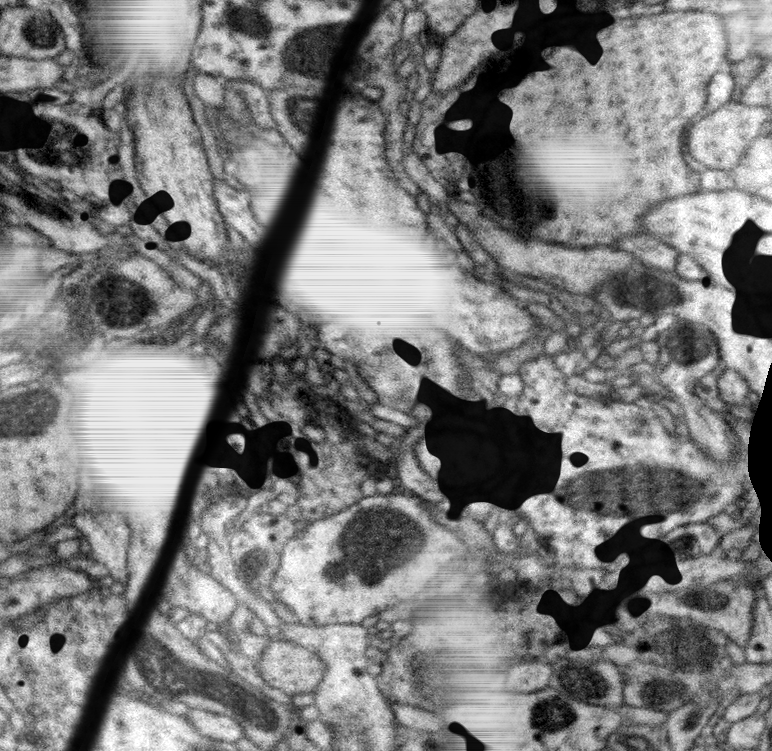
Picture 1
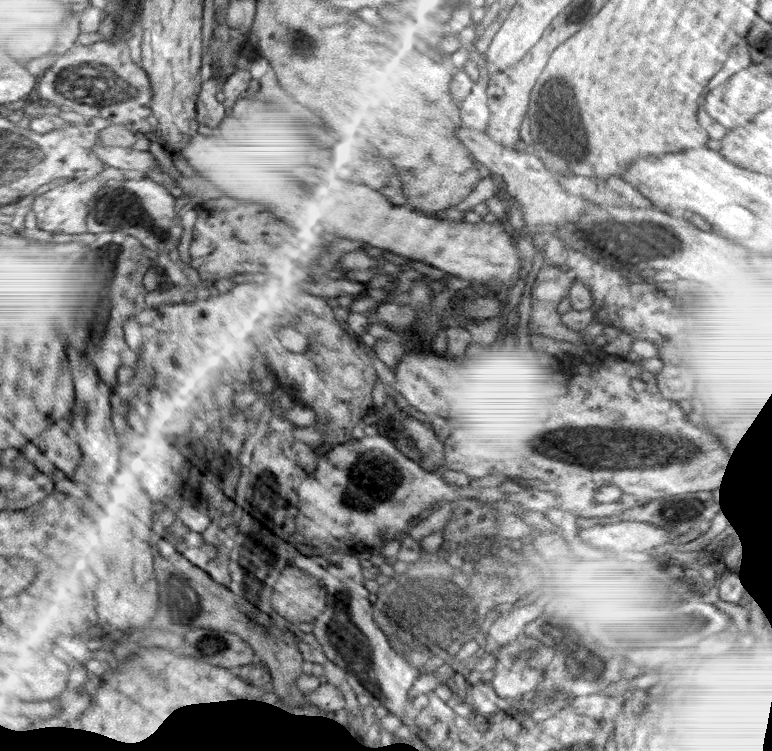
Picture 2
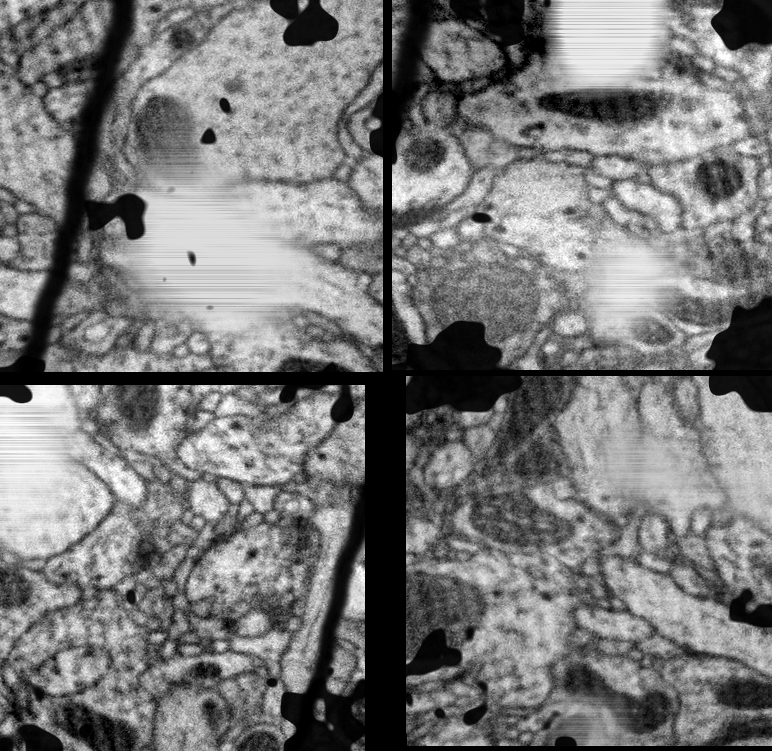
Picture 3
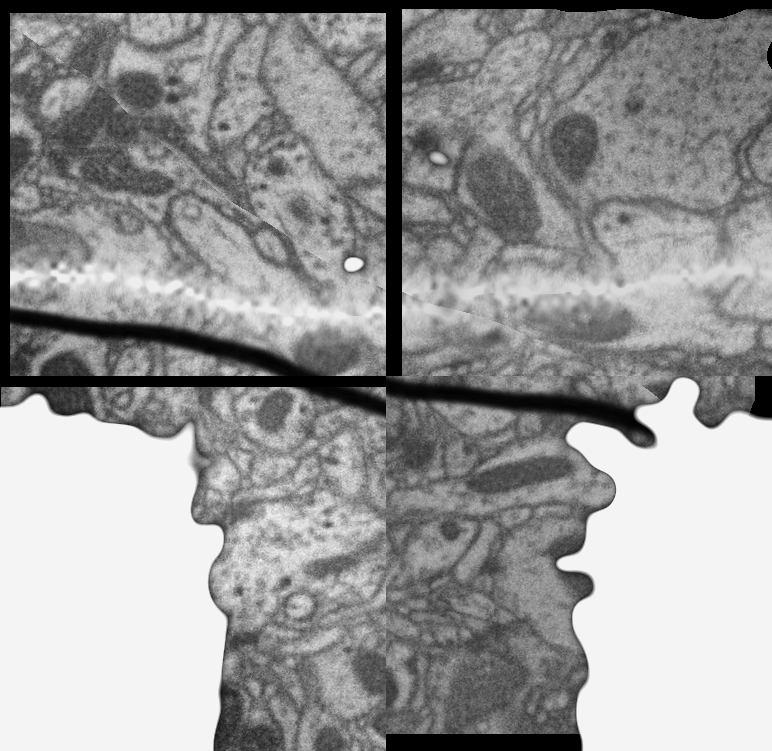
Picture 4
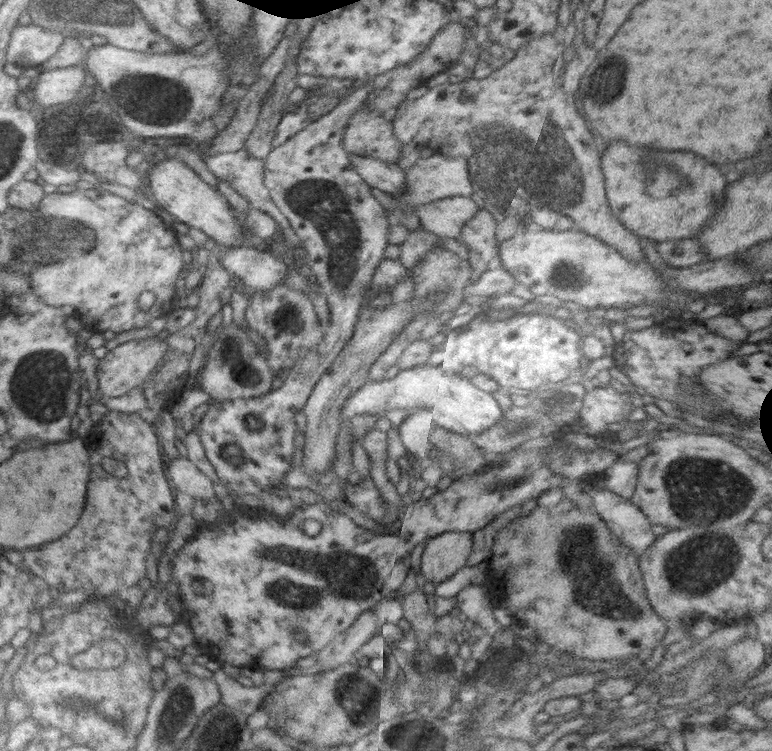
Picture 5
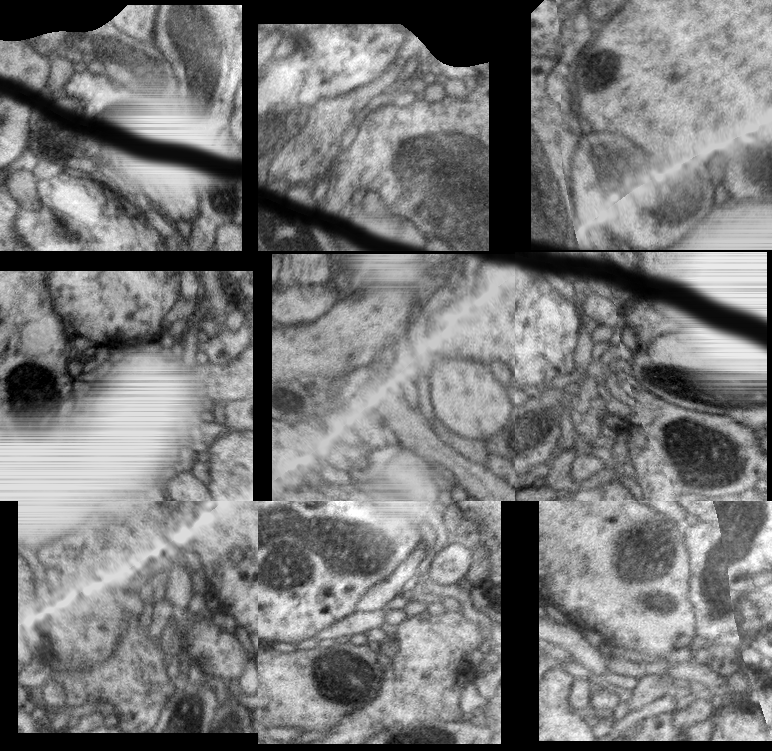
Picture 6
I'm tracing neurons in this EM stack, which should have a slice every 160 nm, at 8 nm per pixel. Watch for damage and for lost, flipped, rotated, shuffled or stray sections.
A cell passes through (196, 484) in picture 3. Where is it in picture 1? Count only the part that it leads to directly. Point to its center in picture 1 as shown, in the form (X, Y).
(200, 594)

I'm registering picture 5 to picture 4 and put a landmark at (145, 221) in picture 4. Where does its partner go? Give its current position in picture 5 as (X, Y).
(142, 203)

